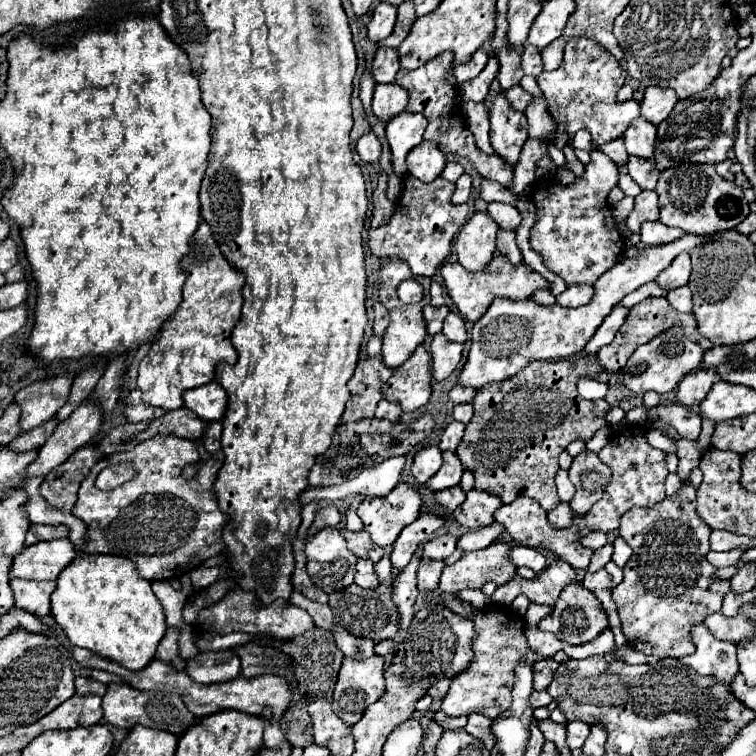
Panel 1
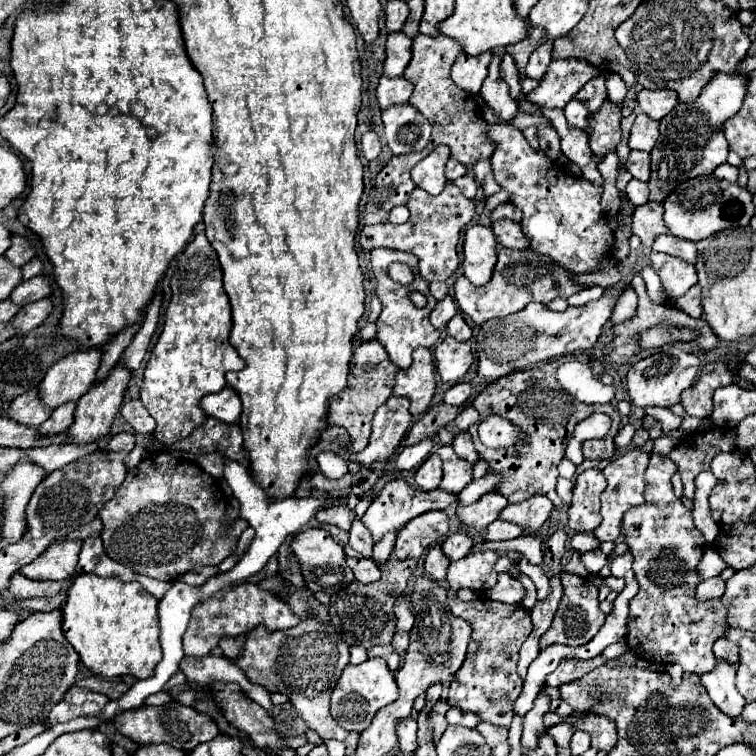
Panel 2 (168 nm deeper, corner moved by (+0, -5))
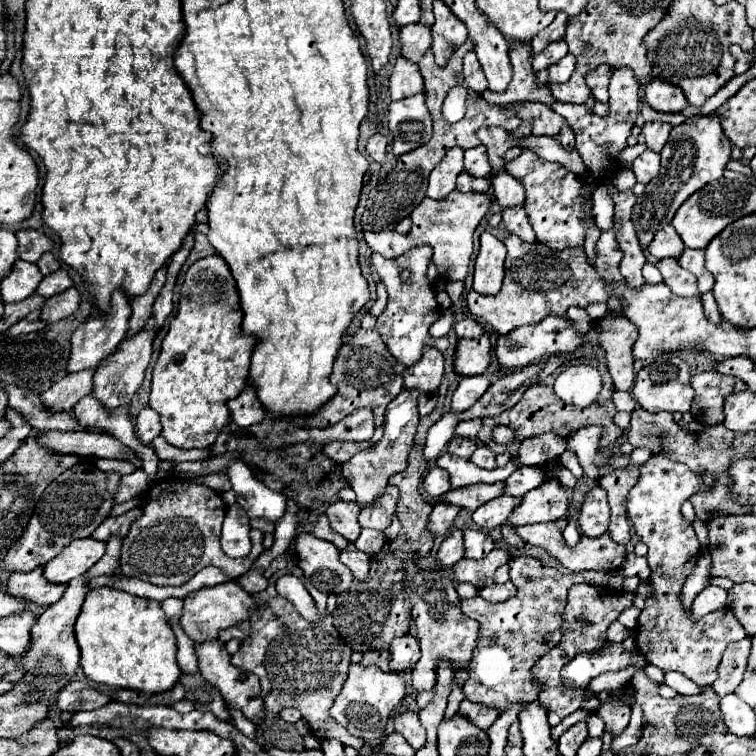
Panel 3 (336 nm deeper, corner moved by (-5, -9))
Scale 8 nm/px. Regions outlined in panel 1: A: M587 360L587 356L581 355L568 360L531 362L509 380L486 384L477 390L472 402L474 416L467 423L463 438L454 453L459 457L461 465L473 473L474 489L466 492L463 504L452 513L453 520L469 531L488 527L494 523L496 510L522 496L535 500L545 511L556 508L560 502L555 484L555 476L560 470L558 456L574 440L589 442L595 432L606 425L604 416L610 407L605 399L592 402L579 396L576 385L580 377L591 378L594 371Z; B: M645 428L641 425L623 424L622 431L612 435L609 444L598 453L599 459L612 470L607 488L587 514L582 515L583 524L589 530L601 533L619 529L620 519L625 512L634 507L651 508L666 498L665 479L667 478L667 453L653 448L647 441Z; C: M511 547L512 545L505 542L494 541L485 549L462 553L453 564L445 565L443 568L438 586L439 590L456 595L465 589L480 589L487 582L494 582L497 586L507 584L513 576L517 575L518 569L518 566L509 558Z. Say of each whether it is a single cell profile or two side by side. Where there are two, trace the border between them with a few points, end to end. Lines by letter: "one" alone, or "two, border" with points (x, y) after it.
A: two, border (474, 489), (481, 489), (496, 495), (503, 505)
B: one
C: one

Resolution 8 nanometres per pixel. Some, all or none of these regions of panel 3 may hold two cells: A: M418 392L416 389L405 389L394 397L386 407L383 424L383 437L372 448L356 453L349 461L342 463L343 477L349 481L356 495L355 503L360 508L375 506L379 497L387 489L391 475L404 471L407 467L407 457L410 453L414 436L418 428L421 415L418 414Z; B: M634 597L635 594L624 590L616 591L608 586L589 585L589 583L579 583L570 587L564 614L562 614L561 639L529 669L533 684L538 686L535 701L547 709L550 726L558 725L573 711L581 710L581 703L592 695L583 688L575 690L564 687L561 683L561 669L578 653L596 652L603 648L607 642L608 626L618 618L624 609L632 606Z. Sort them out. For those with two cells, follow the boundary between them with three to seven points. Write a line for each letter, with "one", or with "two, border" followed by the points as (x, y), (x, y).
A: one
B: one

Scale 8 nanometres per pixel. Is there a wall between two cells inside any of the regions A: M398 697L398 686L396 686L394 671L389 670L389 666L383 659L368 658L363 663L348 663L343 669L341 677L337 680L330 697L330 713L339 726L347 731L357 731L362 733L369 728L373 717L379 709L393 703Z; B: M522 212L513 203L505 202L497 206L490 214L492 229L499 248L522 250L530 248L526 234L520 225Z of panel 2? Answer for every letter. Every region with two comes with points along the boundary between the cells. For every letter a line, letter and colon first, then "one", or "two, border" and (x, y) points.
A: one
B: two, border (519, 222), (512, 219), (497, 219), (491, 223)

